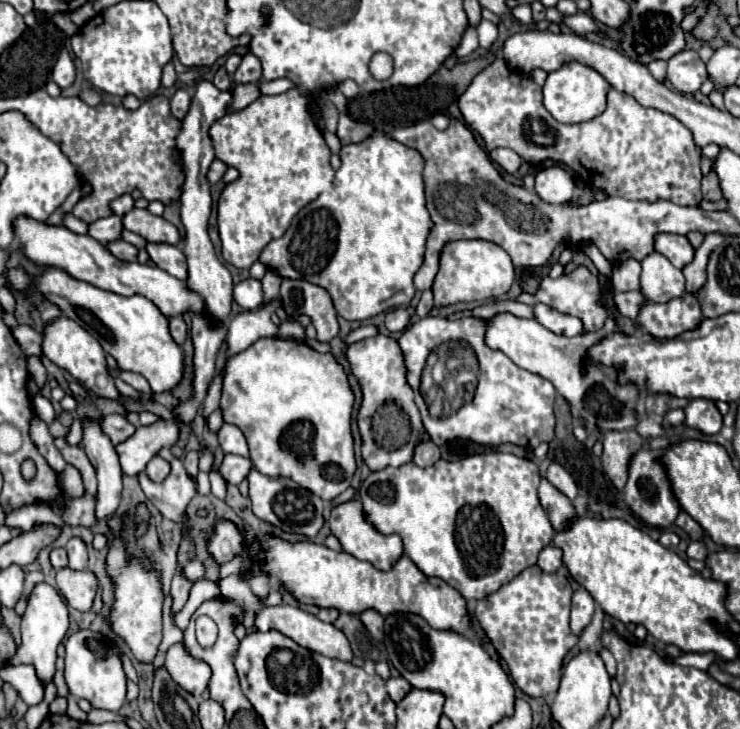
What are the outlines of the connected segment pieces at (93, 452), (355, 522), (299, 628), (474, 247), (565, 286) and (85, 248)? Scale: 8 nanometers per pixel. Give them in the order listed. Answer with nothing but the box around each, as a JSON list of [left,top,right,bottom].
[[81,418,123,520],[329,500,403,570],[255,604,353,660],[433,240,515,308],[519,266,607,332],[15,216,205,318]]

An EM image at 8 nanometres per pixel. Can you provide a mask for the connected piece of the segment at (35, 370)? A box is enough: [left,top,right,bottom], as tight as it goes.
[29,356,47,390]

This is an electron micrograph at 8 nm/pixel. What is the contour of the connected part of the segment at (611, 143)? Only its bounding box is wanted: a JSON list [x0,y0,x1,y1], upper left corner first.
[459,56,703,206]

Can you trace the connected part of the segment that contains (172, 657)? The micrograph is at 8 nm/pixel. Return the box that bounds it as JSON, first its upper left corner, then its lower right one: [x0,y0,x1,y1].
[165,644,211,698]

